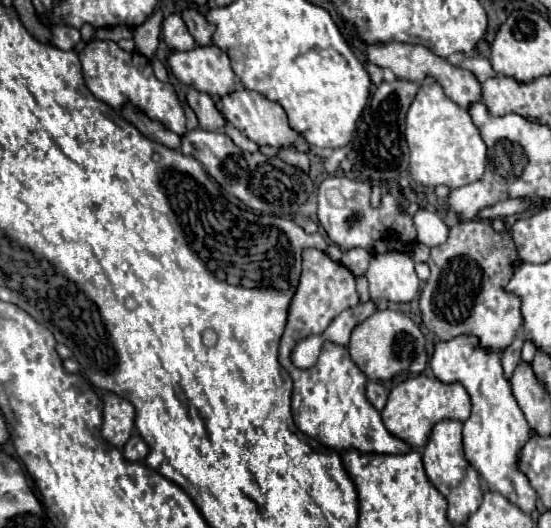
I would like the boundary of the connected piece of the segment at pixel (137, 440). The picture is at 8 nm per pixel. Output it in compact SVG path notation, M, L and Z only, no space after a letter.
M133 432L133 436L129 438L129 442L123 448L123 456L131 462L143 462L147 458L147 454L149 454L147 442L137 432Z

